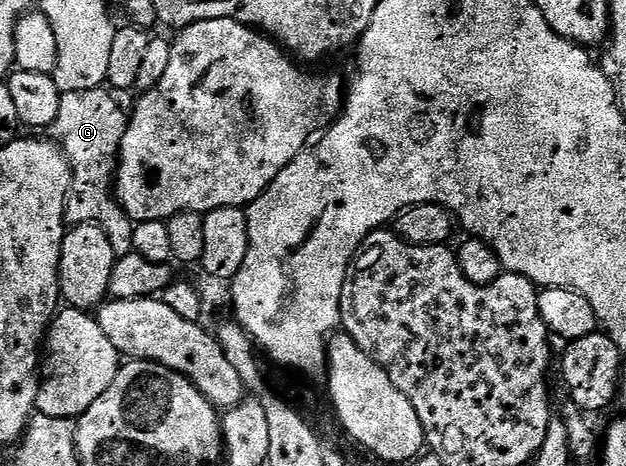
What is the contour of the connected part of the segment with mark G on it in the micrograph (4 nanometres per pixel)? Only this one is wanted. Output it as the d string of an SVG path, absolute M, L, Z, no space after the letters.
M106 87L63 93L58 117L52 126L57 144L70 159L70 170L74 176L70 195L66 198L67 226L97 225L102 221L99 227L106 235L110 234L110 221L122 221L122 233L132 233L136 224L112 196L118 171L118 152L128 132L127 110L122 110L121 103L113 96L117 97Z

